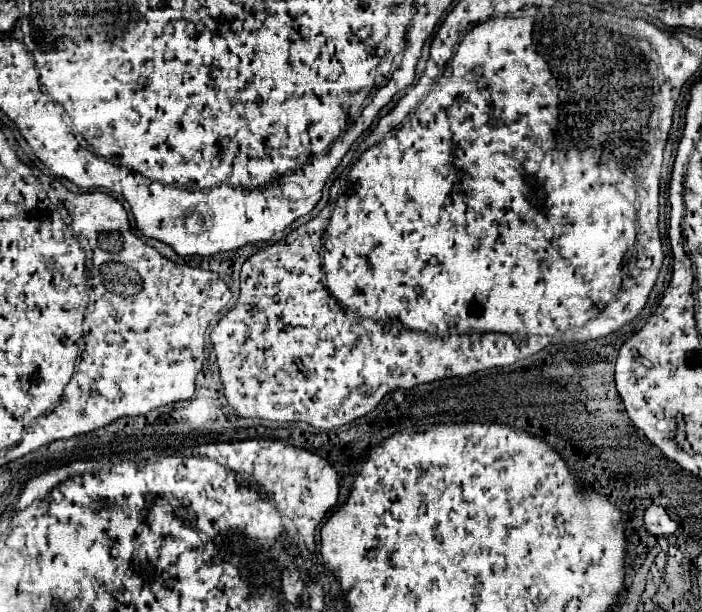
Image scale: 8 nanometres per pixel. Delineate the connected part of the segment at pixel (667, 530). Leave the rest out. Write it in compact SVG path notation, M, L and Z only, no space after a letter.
M651 504L643 512L643 522L645 522L645 530L653 536L669 536L677 528L677 524L667 516L665 508L659 504Z

